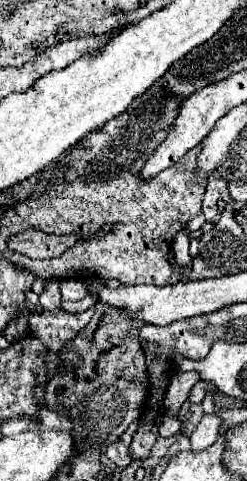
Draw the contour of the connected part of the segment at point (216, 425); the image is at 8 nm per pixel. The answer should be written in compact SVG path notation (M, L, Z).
M205 413L191 435L191 451L203 451L211 447L221 433L223 419L217 413Z

